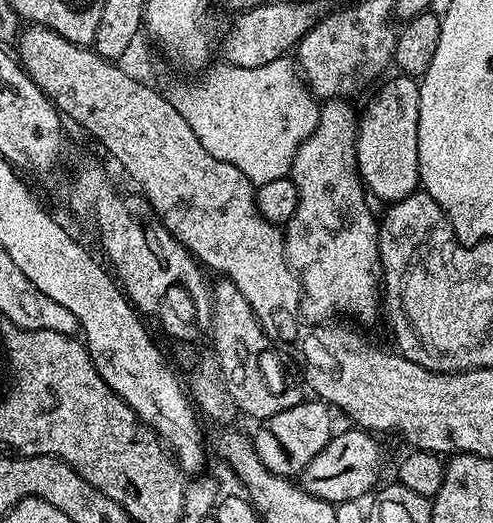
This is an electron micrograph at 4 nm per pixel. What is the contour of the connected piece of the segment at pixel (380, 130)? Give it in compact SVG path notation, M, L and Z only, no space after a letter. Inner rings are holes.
M396 74L396 77L388 80L385 79L378 87L378 92L373 96L372 100L367 104L366 110L358 120L356 135L356 164L359 166L361 179L364 181L367 191L375 198L382 200L384 204L396 203L402 198L406 198L410 194L414 194L420 188L420 171L418 170L418 106L420 105L420 86L413 77L403 74Z

